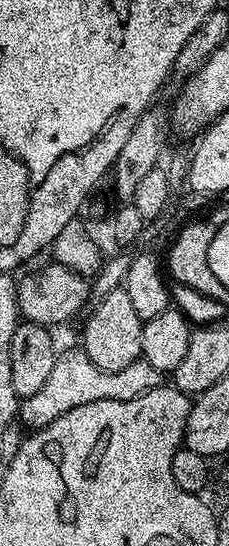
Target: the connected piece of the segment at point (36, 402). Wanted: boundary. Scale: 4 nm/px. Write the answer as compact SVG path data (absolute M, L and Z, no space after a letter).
M83 348L61 349L54 360L54 369L42 383L42 388L19 403L18 422L28 432L44 430L51 422L58 420L58 416L66 416L66 412L82 404L90 404L94 400L130 400L161 385L161 382L160 371L150 368L150 364L143 360L130 364L130 368L122 368L122 372L102 372L102 368L98 368L98 364L86 356Z

